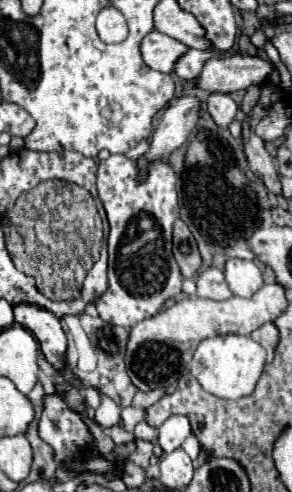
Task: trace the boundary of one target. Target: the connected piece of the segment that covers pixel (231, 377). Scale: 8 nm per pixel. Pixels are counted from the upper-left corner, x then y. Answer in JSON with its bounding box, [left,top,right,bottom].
[189,335,265,399]

